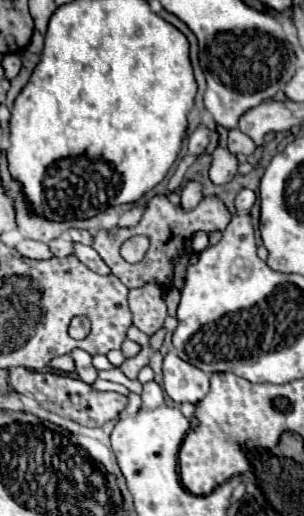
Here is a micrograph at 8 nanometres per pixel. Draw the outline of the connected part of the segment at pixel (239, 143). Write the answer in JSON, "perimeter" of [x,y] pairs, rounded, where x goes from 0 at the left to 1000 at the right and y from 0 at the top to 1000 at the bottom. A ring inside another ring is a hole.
{"perimeter":[[[763,250],[757,258],[750,258],[750,289],[757,289],[757,297],[796,297],[796,300],[829,300],[836,293],[842,293],[842,281],[836,281],[836,273],[816,266],[816,262],[803,262],[789,250]]]}

